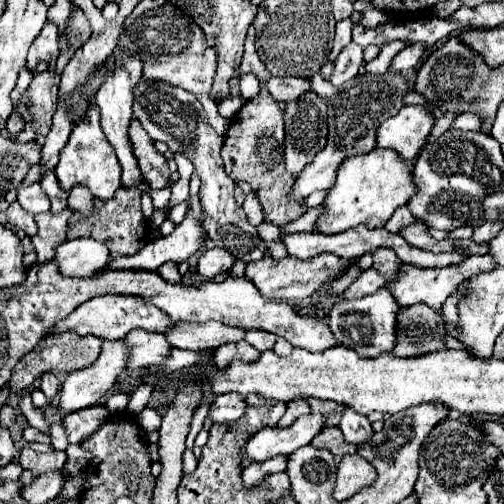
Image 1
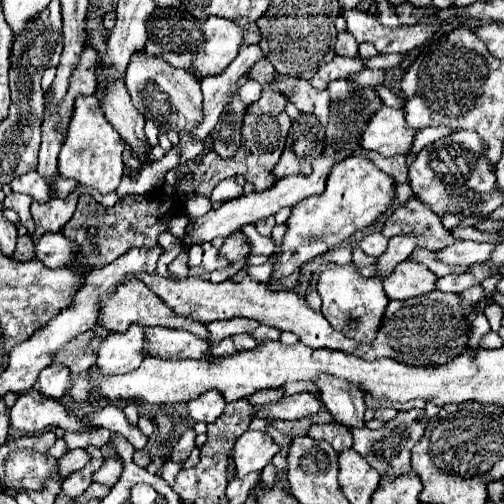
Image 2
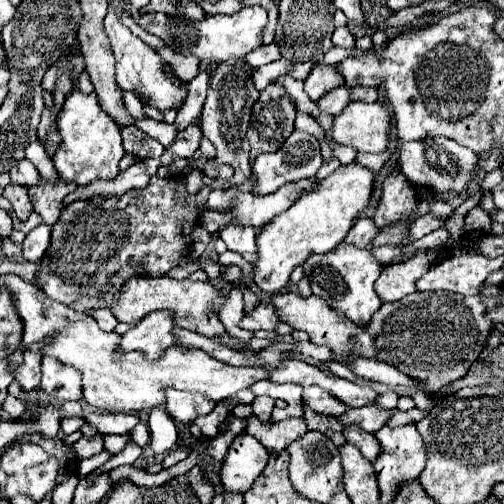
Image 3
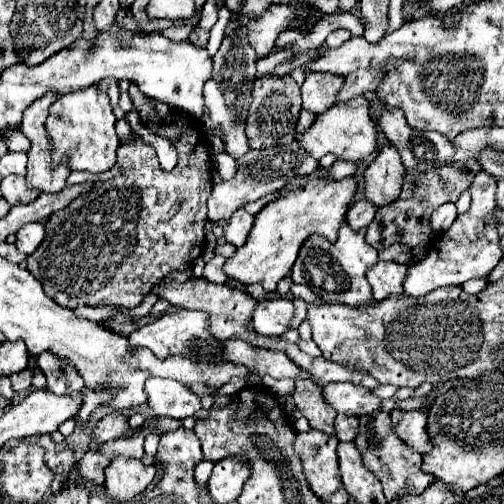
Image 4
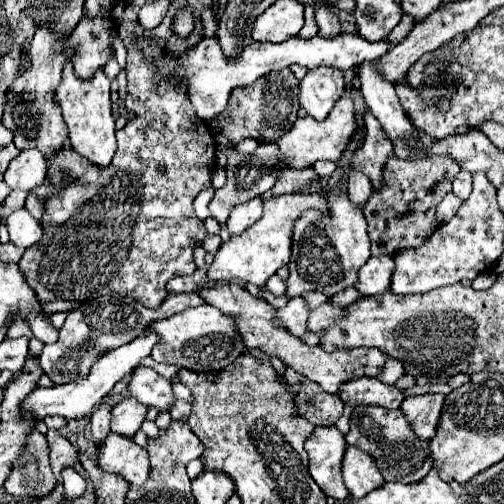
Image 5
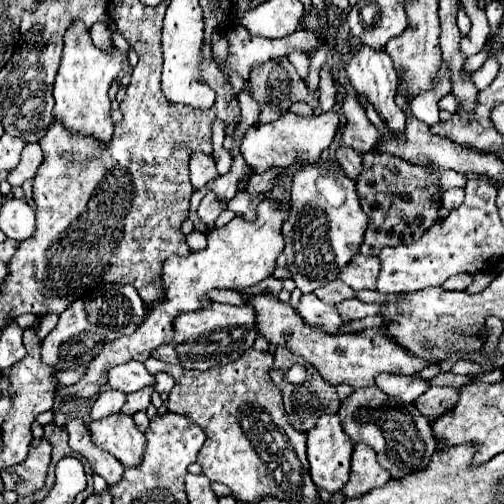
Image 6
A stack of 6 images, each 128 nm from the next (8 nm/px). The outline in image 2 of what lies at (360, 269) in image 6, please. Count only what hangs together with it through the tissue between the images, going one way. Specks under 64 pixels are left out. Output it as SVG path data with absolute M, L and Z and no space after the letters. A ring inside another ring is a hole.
M404 260L382 284L390 300L408 300L434 292L436 280L438 276L426 266L412 260Z

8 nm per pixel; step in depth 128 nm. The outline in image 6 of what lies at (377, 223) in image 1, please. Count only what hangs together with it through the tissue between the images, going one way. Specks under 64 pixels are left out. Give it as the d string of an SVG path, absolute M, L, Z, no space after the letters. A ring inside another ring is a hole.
M262 200L258 204L258 218L254 222L246 222L242 218L234 218L224 228L212 228L208 232L208 248L202 252L192 252L190 256L172 256L164 262L164 302L156 302L148 306L148 316L144 318L144 324L140 324L138 332L134 332L128 338L120 338L112 344L104 344L100 356L96 356L90 364L84 376L74 386L56 388L56 396L60 398L78 398L78 400L90 400L94 398L102 386L108 382L108 370L112 366L130 362L130 360L148 360L152 350L156 350L162 344L168 344L172 340L172 320L182 312L200 310L202 306L210 304L208 292L214 288L228 288L228 290L244 290L260 280L272 276L276 268L276 258L284 250L284 236L282 236L282 224L288 220L288 212L280 206L276 200Z

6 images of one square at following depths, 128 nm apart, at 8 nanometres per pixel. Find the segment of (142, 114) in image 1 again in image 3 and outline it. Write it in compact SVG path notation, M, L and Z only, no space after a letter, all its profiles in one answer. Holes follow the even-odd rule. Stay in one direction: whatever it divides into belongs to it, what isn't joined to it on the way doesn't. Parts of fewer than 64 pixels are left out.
M108 10L104 28L110 36L112 50L116 54L116 76L118 76L120 88L142 94L146 98L146 104L160 112L166 112L170 108L180 108L188 96L186 82L176 80L176 76L170 74L168 64L160 58L160 54L152 50L148 44L144 44L138 36L134 36L128 28L124 28L120 18L114 14L114 10Z

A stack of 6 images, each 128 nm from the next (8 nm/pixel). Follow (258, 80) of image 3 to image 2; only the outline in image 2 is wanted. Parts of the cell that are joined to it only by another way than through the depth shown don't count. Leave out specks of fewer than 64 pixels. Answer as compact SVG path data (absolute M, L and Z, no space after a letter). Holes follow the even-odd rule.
M250 78L250 80L240 88L240 98L244 100L246 106L250 106L252 102L256 102L256 100L260 98L260 84Z

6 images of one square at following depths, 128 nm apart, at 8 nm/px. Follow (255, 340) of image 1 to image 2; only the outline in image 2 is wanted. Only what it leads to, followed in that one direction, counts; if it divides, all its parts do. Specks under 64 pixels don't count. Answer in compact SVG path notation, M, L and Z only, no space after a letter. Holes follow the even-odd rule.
M258 326L256 330L252 330L252 338L262 344L262 342L268 342L268 340L278 340L280 338L280 330L274 330L274 328L268 328L268 326Z

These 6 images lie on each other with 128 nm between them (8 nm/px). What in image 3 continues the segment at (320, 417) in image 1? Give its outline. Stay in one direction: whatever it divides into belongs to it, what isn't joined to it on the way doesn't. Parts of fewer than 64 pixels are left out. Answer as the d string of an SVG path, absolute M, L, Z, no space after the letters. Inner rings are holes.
M250 434L234 438L222 466L222 484L228 492L246 492L266 466L264 446Z

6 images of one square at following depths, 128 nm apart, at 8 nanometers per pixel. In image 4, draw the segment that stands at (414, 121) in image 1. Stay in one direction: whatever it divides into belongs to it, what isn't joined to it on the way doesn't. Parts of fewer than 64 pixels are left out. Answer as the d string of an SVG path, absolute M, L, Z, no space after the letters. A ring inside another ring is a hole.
M360 96L356 100L350 100L348 104L332 106L328 112L320 114L316 118L314 126L308 132L296 136L296 140L316 160L320 160L324 154L330 154L330 152L342 160L362 160L362 158L370 156L376 150L376 142L378 142L376 122L370 116L370 102L364 96Z

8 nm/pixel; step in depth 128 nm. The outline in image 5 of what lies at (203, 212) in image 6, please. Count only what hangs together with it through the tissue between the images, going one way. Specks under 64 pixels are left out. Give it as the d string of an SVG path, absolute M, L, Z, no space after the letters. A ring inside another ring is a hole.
M218 144L218 150L228 158L228 164L226 164L226 186L222 186L220 190L214 192L214 198L210 202L210 210L212 210L212 216L220 222L220 224L226 224L228 216L230 216L230 210L238 204L244 204L248 202L250 198L256 198L256 196L262 196L266 190L270 190L280 172L284 168L288 168L284 162L278 162L278 146L272 146L272 144L258 144L256 152L250 156L250 154L240 154L236 152L230 144Z

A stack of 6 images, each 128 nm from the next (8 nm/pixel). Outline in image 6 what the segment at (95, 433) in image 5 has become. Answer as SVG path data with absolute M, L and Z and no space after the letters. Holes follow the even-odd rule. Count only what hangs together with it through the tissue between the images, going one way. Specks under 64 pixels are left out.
M106 388L104 392L100 392L100 396L96 398L94 406L92 406L92 412L90 412L90 418L92 420L100 420L104 416L110 416L110 414L116 414L120 412L122 404L124 404L124 396L122 392L118 390L112 390L112 388Z

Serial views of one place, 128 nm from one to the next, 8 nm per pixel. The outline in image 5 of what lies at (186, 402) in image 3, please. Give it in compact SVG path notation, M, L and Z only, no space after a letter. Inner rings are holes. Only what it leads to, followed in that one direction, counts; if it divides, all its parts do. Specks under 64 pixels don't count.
M138 368L128 390L138 402L146 406L154 406L158 408L158 412L170 412L176 400L172 392L172 382L162 378L150 368Z

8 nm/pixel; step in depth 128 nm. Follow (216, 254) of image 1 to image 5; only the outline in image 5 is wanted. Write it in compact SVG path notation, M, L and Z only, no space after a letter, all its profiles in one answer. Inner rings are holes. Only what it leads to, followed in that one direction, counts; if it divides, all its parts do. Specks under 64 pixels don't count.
M252 198L246 204L240 204L232 210L228 218L228 232L230 236L242 234L246 228L250 228L258 218L262 216L262 198Z

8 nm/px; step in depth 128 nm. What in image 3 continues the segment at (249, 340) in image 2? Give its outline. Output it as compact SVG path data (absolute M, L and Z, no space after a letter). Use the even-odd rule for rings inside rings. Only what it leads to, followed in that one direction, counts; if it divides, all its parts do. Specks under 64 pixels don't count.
M228 284L226 286L228 292L224 296L224 304L220 306L220 320L226 328L226 332L234 338L238 338L240 342L248 342L254 338L254 332L248 332L248 330L242 330L238 328L238 320L244 316L244 302L242 302L242 292L238 286L234 284Z

